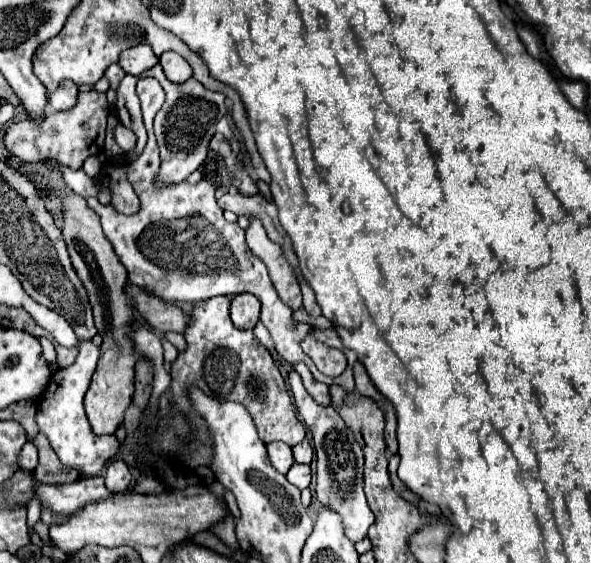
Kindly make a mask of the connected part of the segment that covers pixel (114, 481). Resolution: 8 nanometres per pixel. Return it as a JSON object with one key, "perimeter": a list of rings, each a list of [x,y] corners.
{"perimeter":[[[110,460],[106,464],[106,472],[104,472],[104,480],[106,480],[106,488],[110,492],[126,492],[130,488],[130,480],[132,474],[128,470],[128,466],[122,460]]]}

